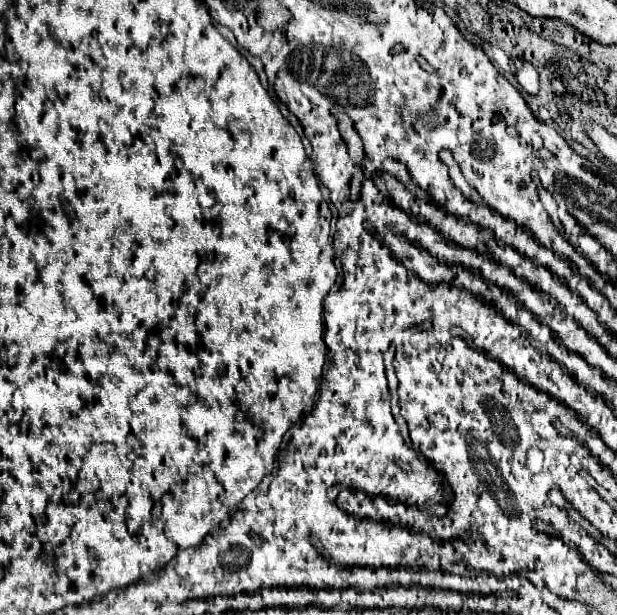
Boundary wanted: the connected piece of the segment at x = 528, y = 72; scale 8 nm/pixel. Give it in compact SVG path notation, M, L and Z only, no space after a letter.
M525 62L523 68L517 72L517 82L531 94L535 96L539 92L539 80L537 80L537 70L533 68L533 64Z

